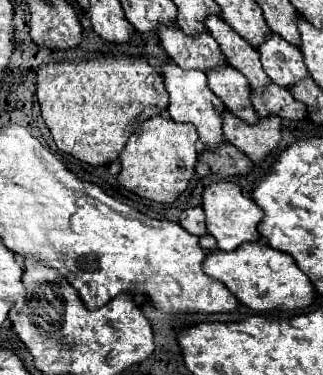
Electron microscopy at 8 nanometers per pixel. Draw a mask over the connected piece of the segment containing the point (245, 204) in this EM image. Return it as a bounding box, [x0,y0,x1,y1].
[203,181,263,251]

